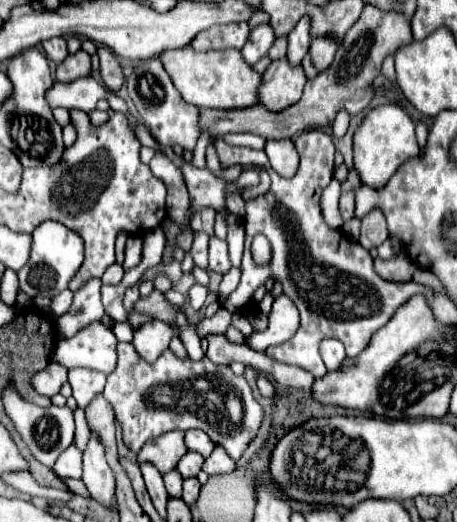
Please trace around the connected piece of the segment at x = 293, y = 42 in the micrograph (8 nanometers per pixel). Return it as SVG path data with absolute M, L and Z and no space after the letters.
M301 17L301 21L293 27L293 31L289 33L289 49L287 49L287 57L291 61L291 65L299 65L301 59L305 57L307 49L311 43L311 33L309 33L309 17Z

